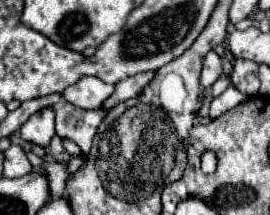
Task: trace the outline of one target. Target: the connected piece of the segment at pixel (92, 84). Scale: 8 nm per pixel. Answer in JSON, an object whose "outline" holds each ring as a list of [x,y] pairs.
{"outline":[[[82,77],[64,91],[64,99],[82,109],[98,109],[114,93],[114,89],[114,85],[108,85],[98,77]]]}

